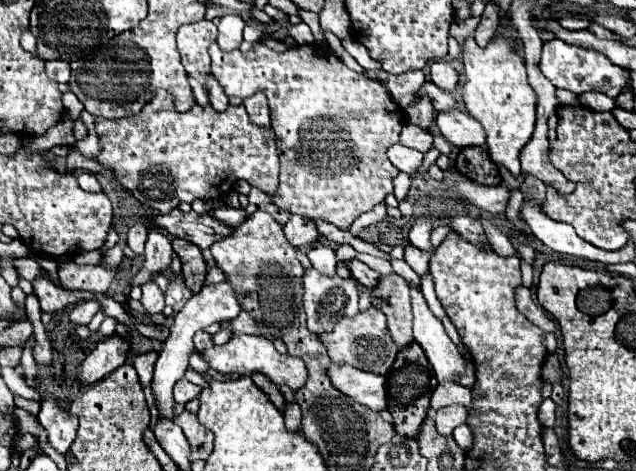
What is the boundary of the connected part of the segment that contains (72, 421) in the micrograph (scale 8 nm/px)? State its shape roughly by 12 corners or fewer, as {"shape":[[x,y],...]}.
{"shape":[[44,397],[38,421],[48,443],[66,453],[74,443],[78,417],[56,397]]}

